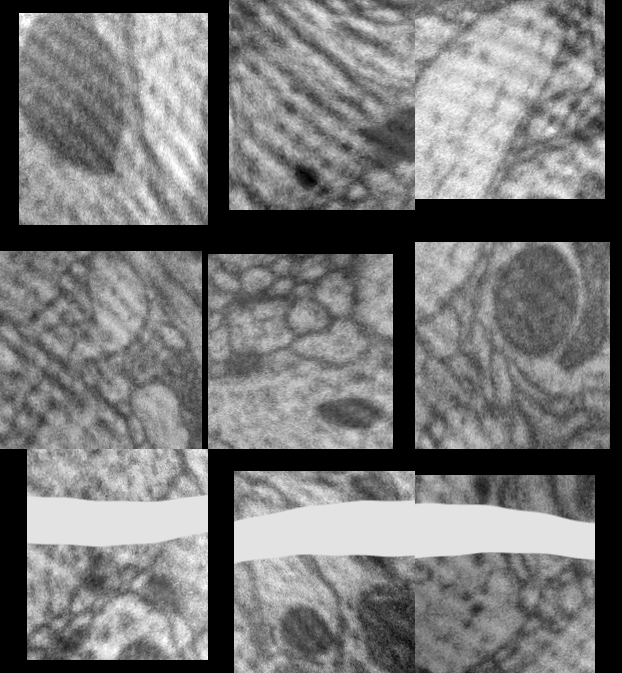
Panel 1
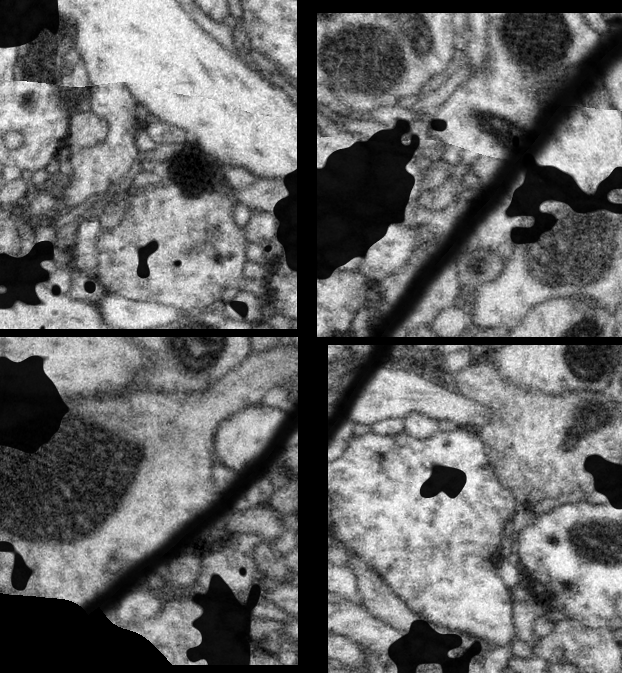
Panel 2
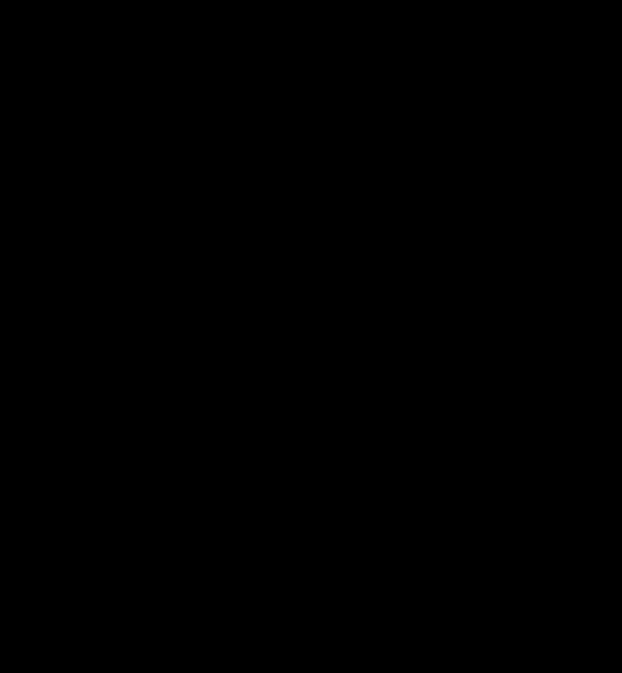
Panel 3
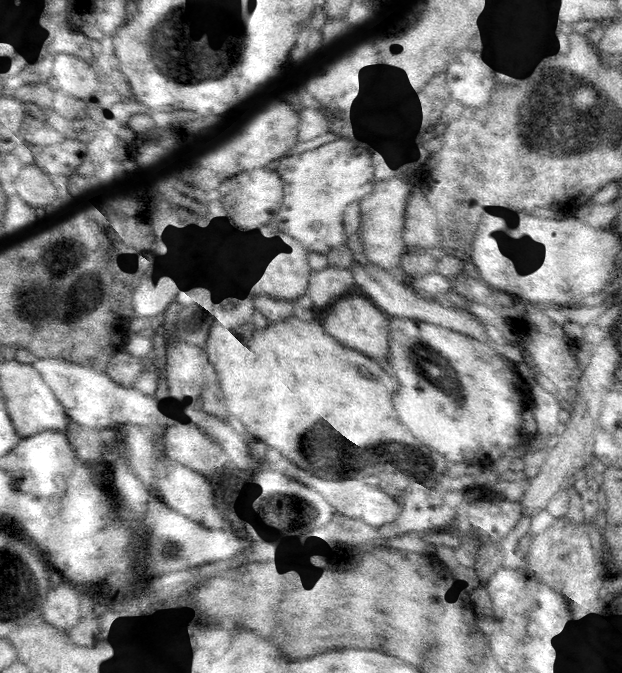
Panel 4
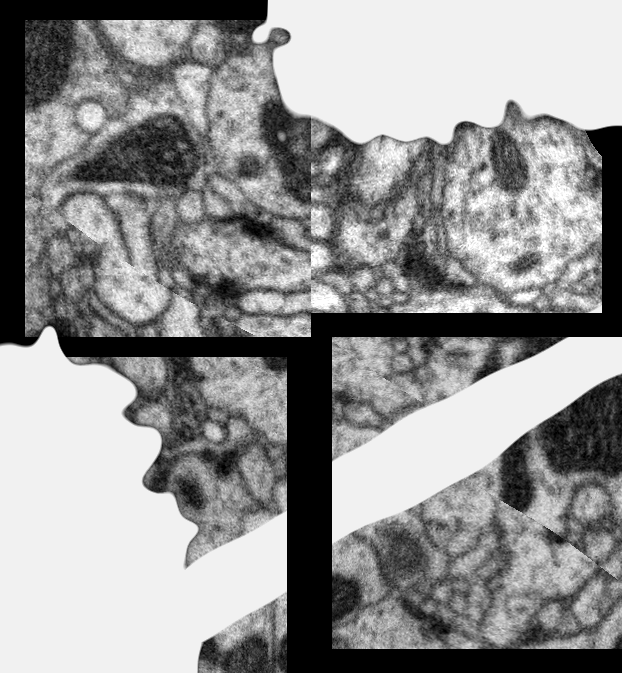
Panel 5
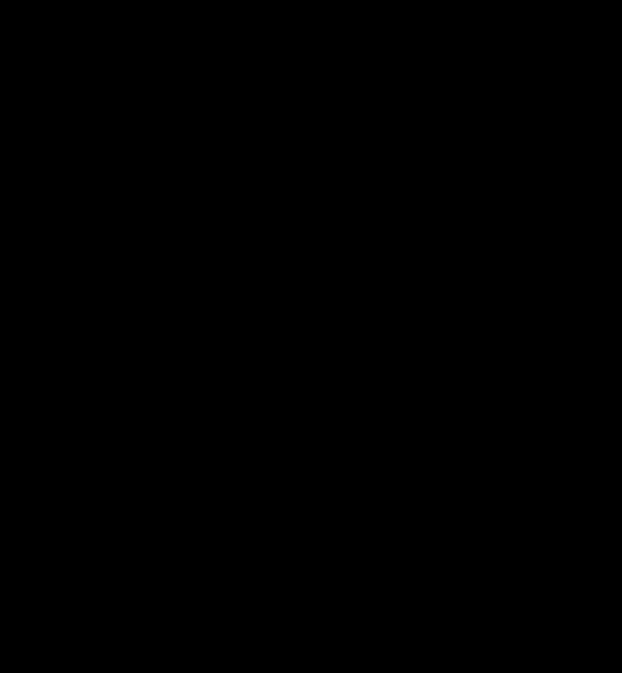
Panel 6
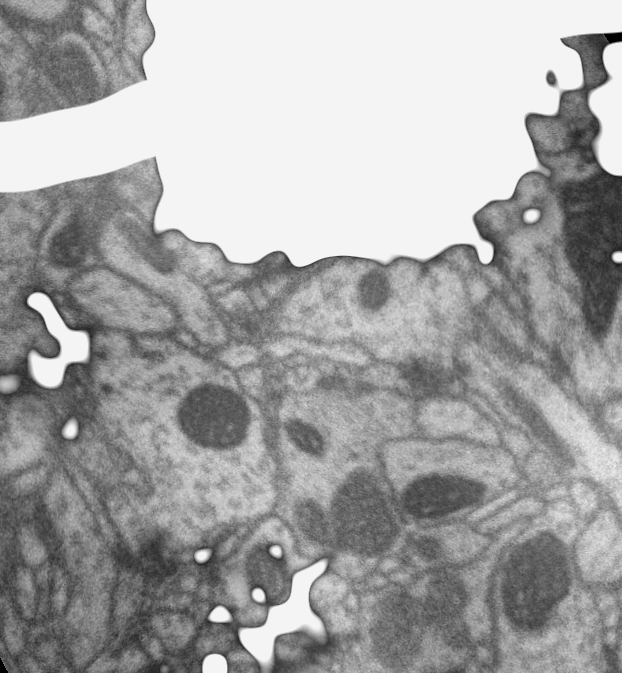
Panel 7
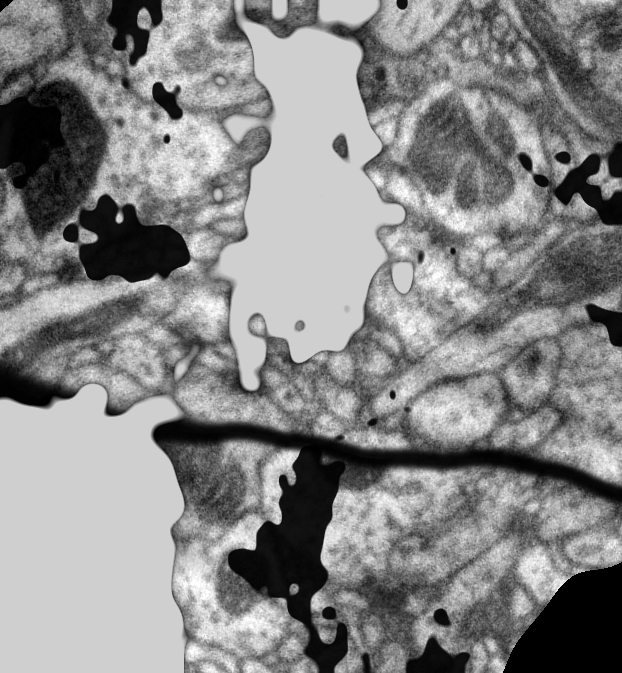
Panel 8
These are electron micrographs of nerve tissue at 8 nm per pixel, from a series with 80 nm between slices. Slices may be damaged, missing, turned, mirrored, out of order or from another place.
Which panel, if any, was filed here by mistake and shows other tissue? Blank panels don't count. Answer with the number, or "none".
4

